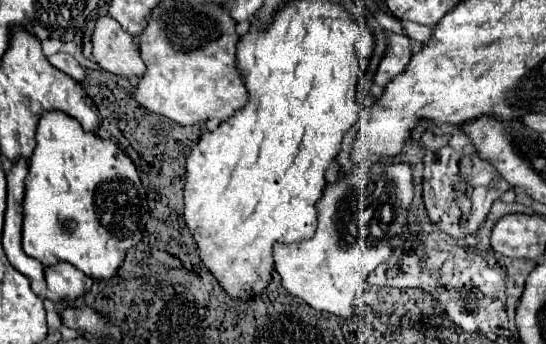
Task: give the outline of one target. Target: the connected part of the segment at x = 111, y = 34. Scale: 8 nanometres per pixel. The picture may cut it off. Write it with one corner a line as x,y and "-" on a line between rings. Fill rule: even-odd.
99,16
95,22
95,28
91,32
91,44
93,44
93,58
95,62
111,72
111,74
125,74
125,76
143,76
143,60
139,60
139,48
135,46
135,38
127,34
111,16

